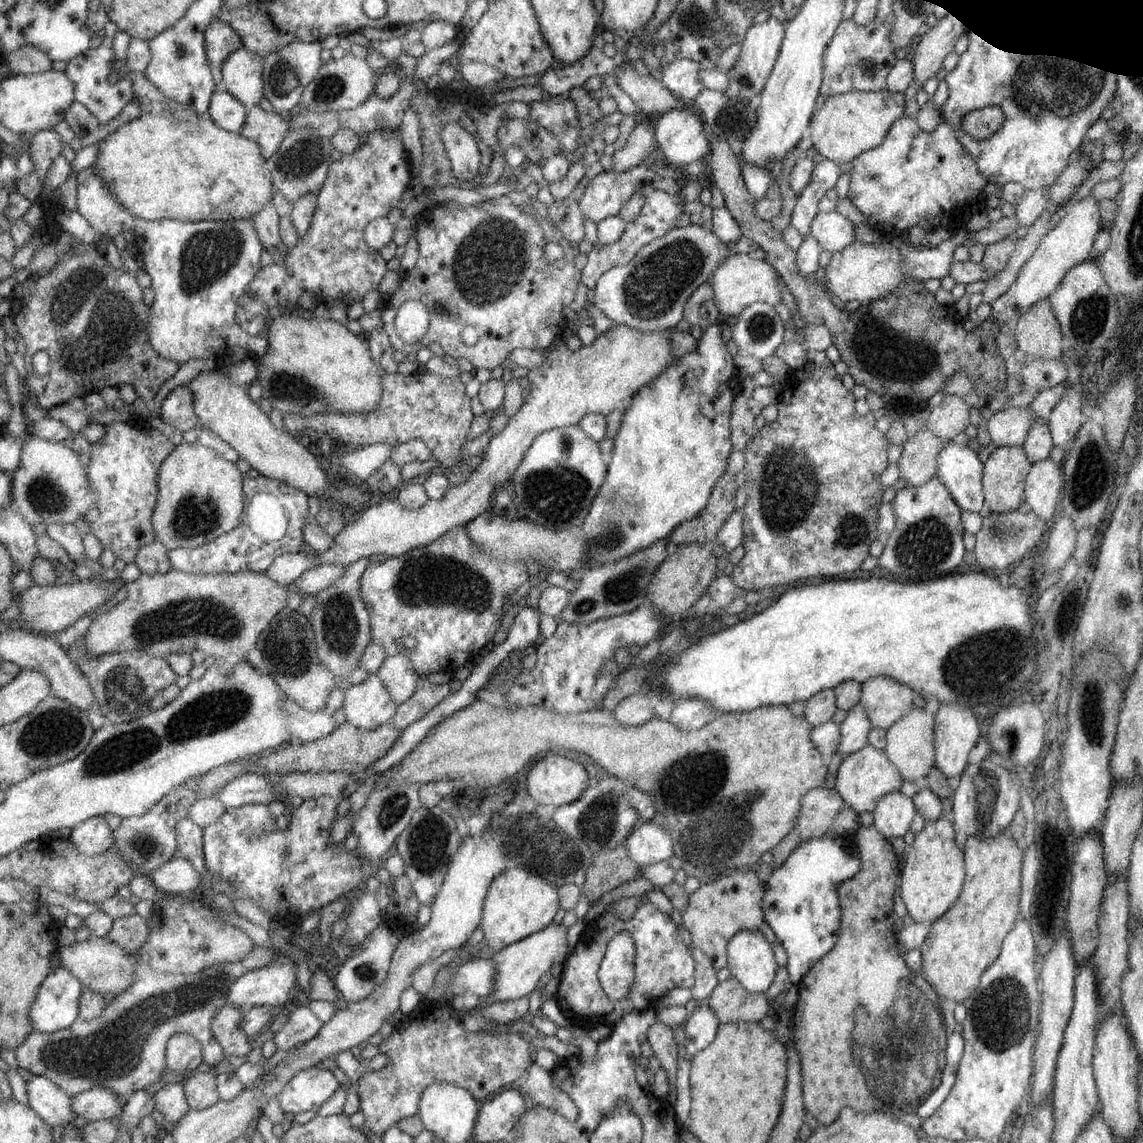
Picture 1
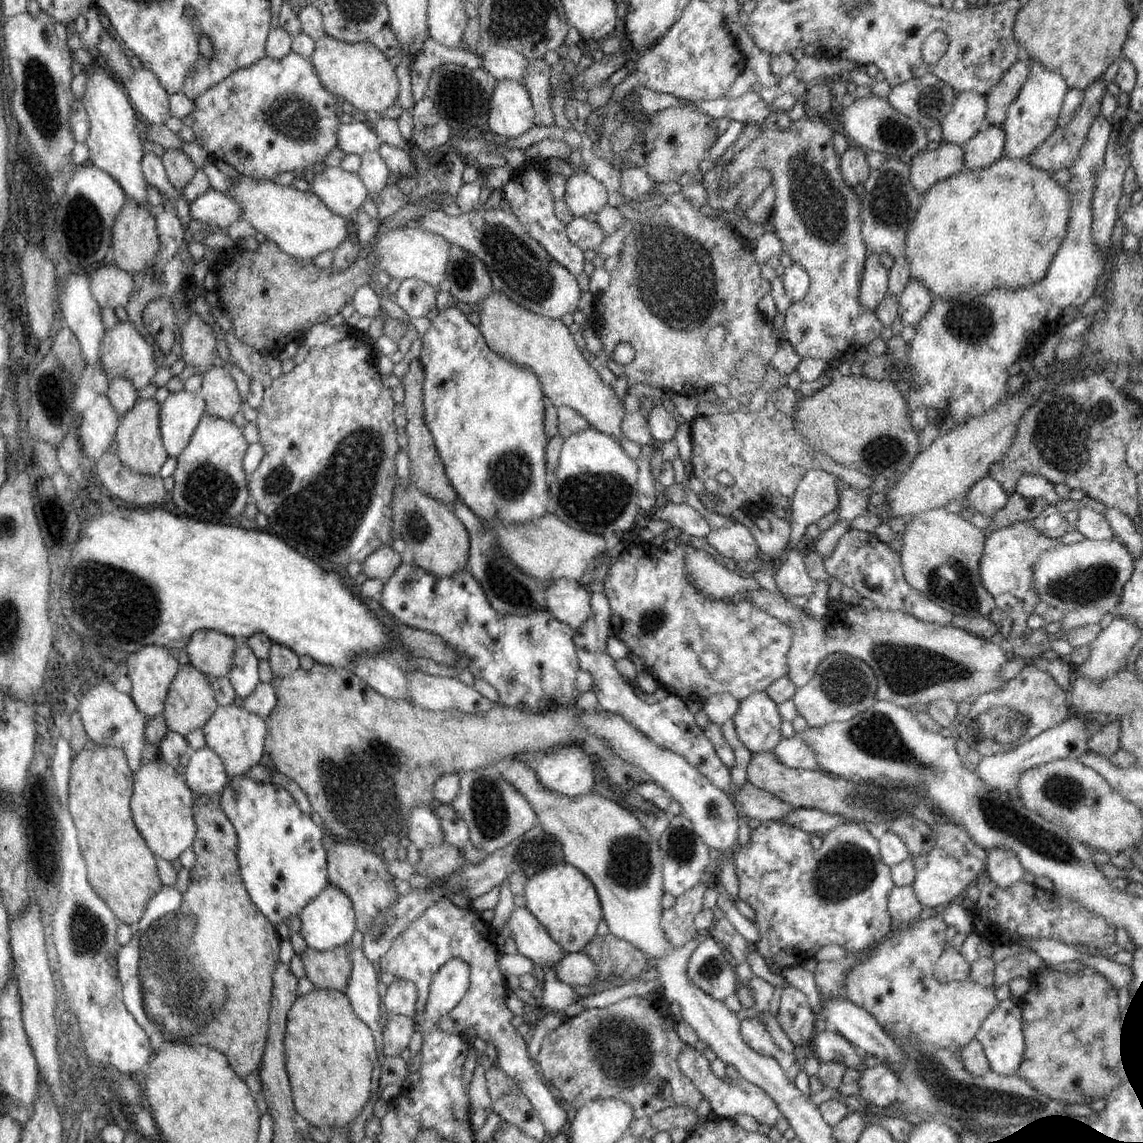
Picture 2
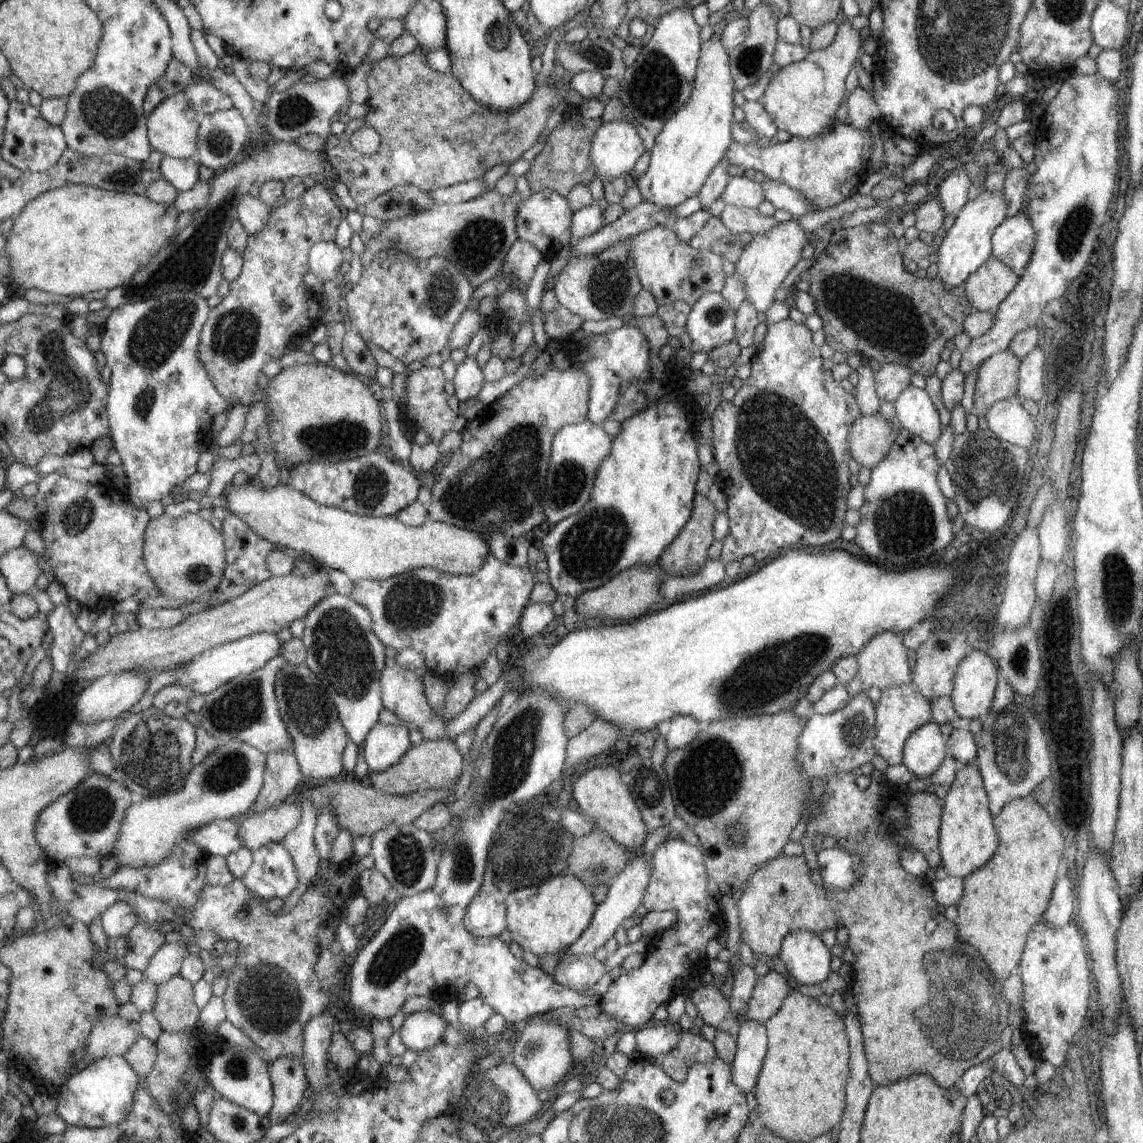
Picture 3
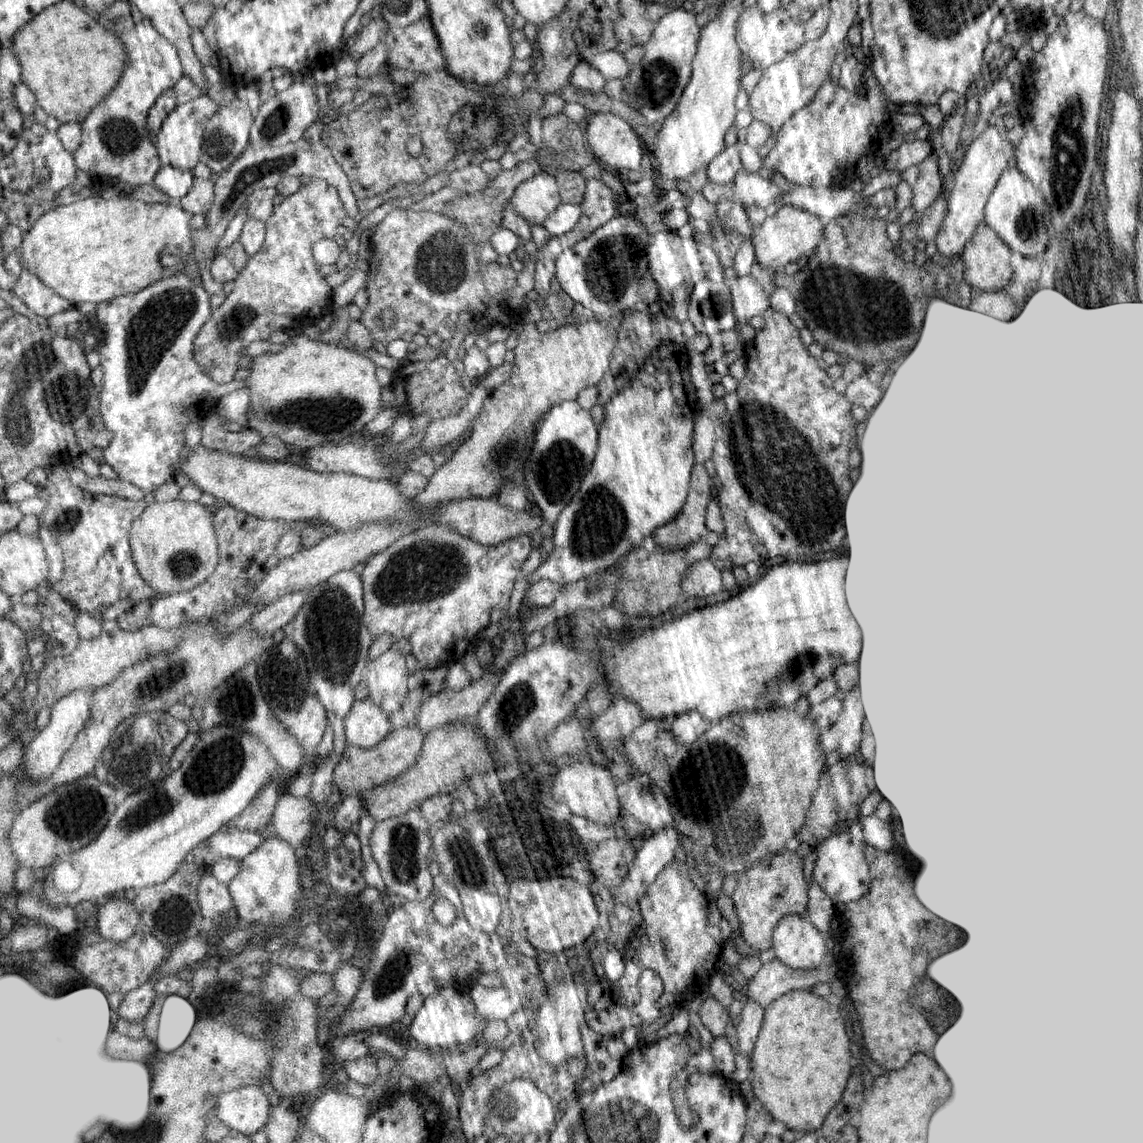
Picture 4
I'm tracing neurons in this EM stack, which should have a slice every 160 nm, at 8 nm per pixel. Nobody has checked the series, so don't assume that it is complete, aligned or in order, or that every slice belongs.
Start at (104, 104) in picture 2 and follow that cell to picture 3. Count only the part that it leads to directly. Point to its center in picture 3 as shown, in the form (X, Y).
(968, 245)

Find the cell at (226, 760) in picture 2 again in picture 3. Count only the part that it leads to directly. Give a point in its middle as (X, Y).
(901, 709)

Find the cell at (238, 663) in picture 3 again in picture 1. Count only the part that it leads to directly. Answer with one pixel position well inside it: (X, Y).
(314, 582)

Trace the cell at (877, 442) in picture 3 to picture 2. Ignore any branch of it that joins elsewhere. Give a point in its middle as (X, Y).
(220, 391)

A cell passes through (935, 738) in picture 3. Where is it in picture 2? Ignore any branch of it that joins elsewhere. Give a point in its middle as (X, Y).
(207, 774)

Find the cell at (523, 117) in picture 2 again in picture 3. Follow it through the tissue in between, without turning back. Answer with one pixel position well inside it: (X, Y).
(616, 148)

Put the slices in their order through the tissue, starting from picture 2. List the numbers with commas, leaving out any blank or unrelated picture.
2, 1, 4, 3

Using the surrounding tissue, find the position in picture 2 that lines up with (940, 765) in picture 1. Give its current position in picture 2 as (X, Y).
(163, 705)

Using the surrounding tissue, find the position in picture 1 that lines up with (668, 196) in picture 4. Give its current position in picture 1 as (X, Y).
(726, 211)

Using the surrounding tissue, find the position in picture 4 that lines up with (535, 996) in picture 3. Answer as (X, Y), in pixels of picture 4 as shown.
(539, 996)

